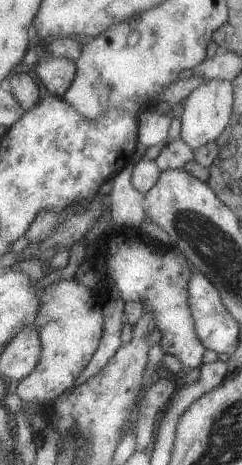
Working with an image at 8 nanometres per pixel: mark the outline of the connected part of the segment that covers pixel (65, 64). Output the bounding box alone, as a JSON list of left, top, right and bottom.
[33,53,75,98]

